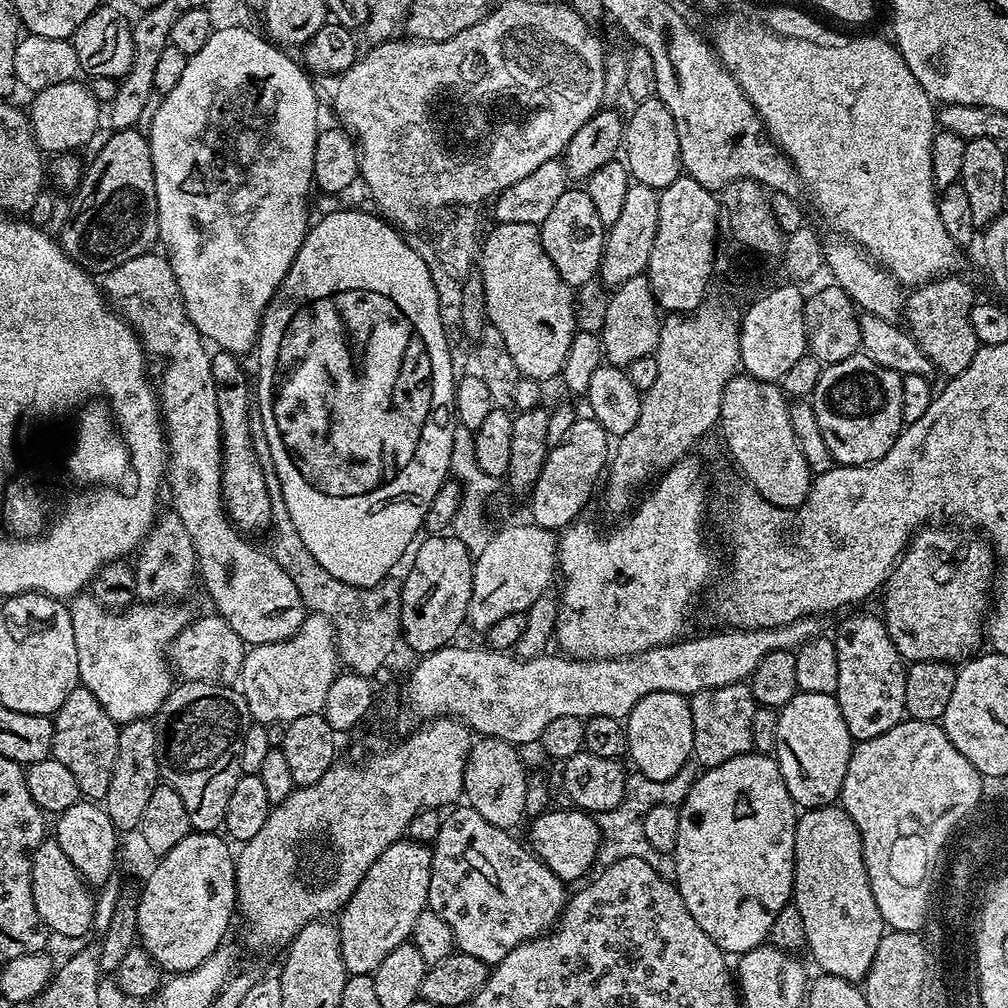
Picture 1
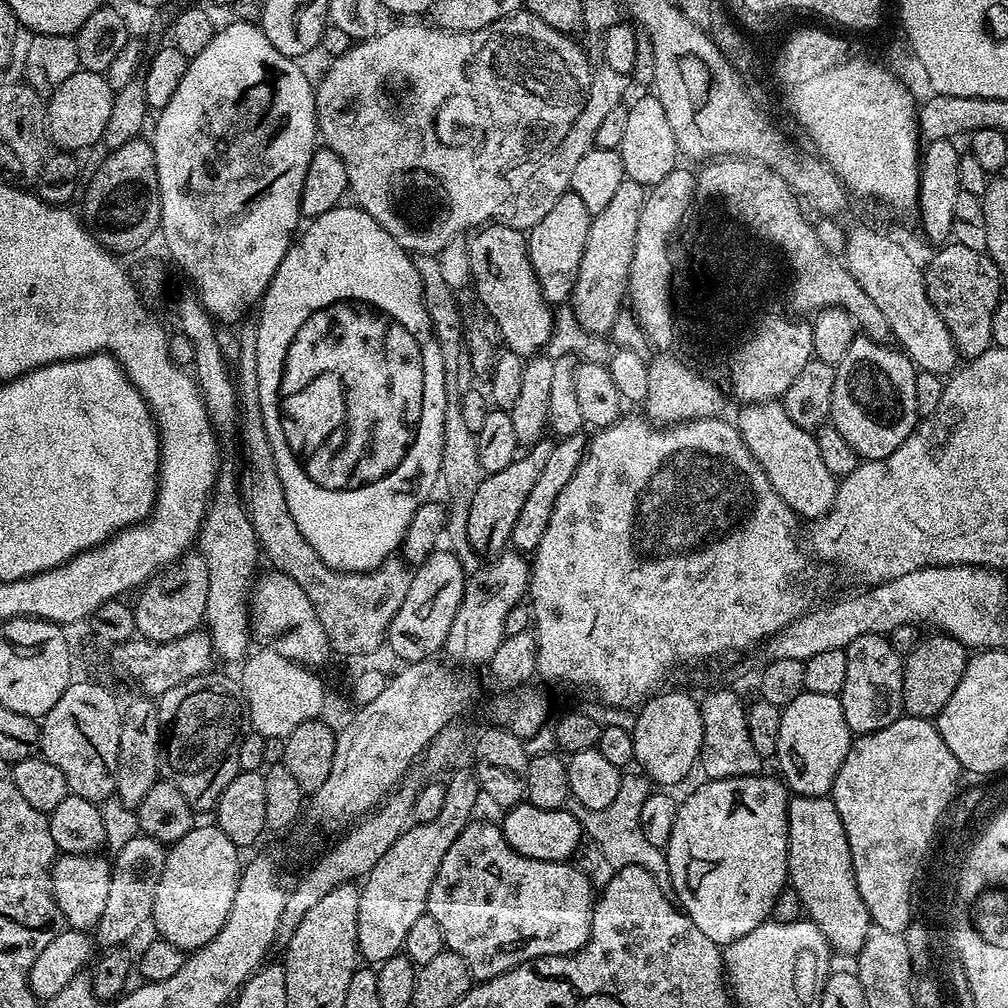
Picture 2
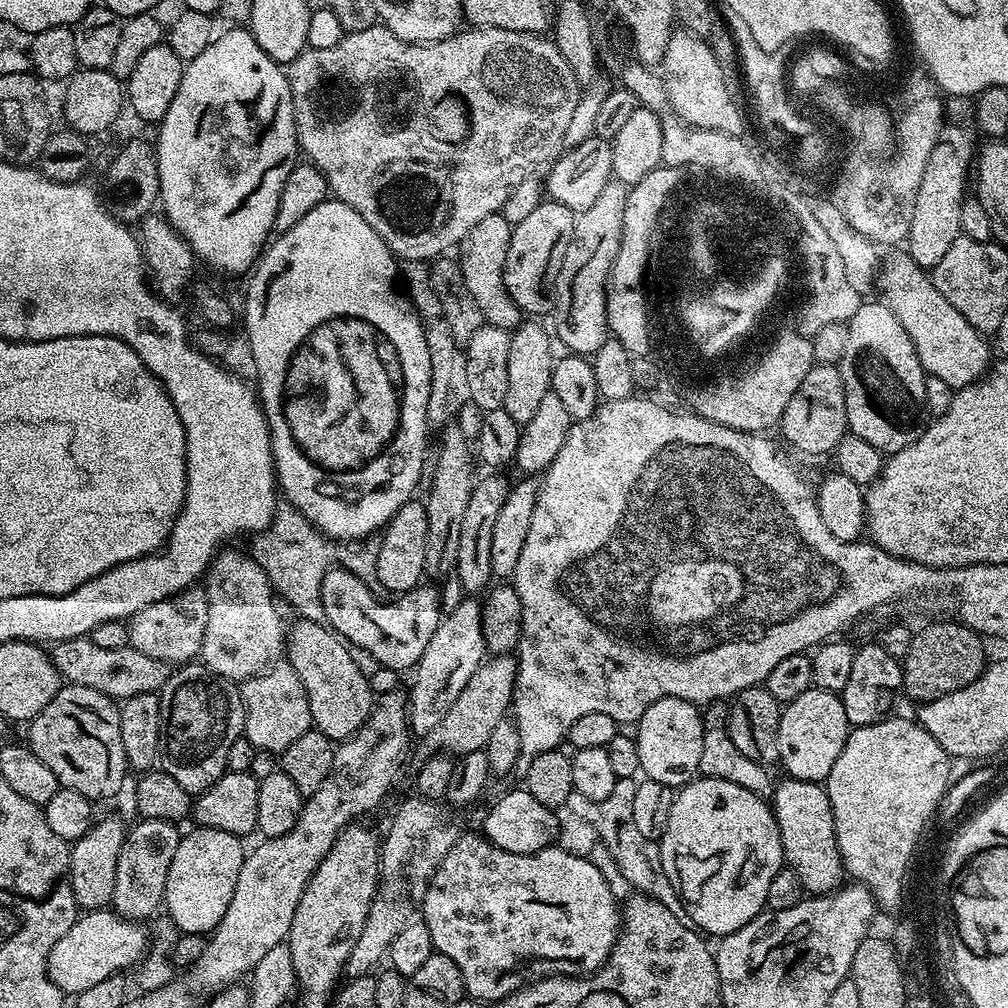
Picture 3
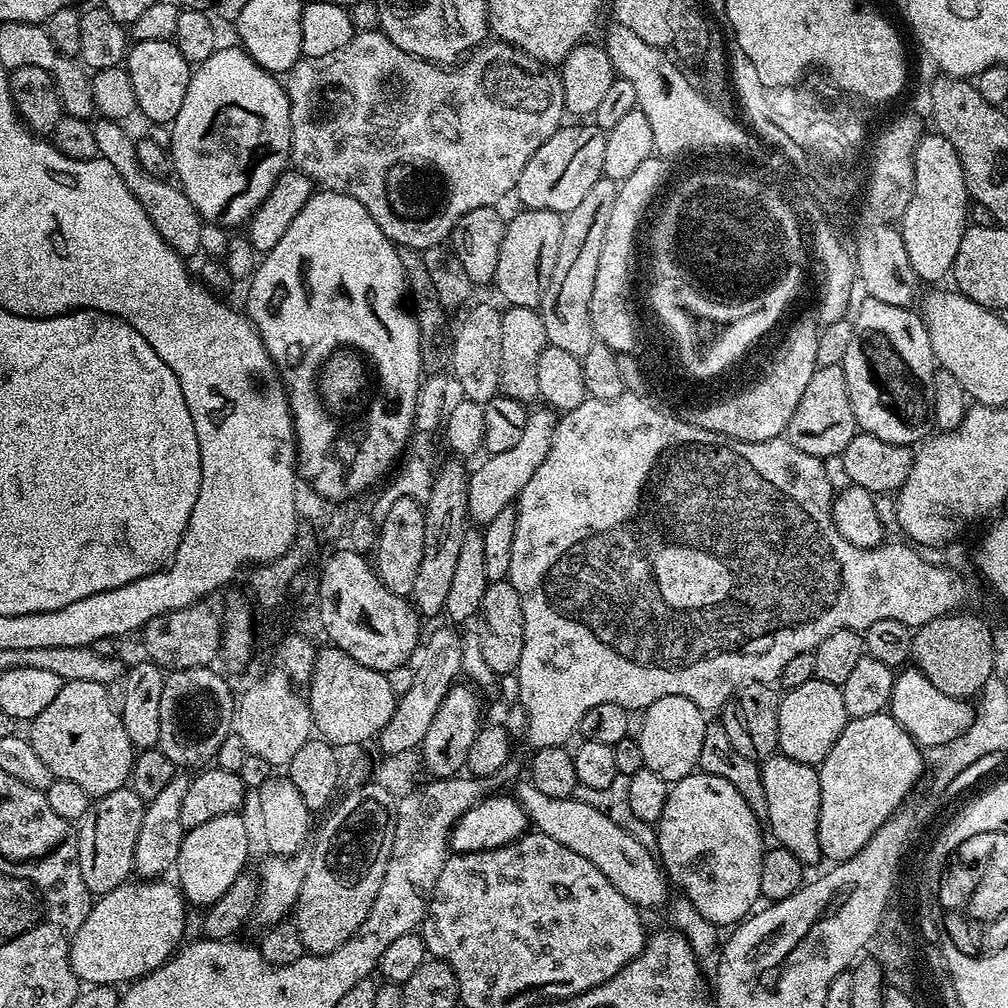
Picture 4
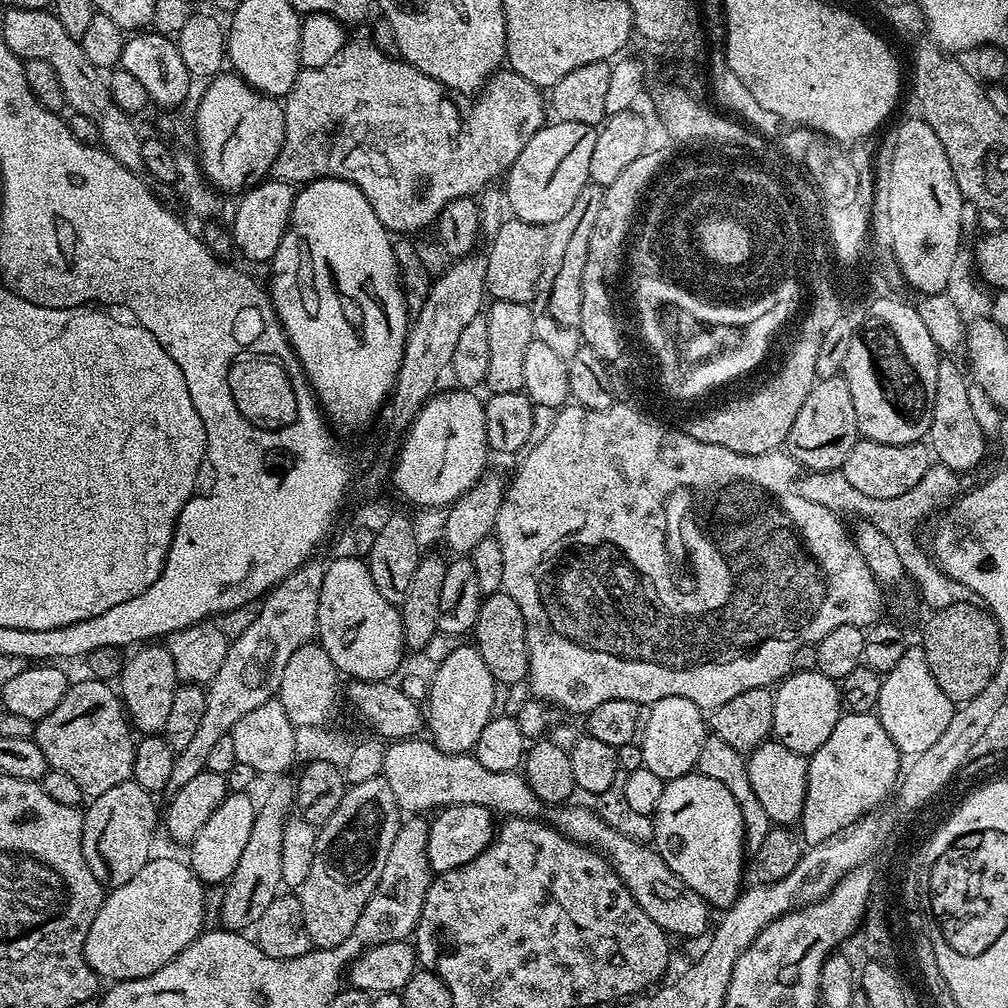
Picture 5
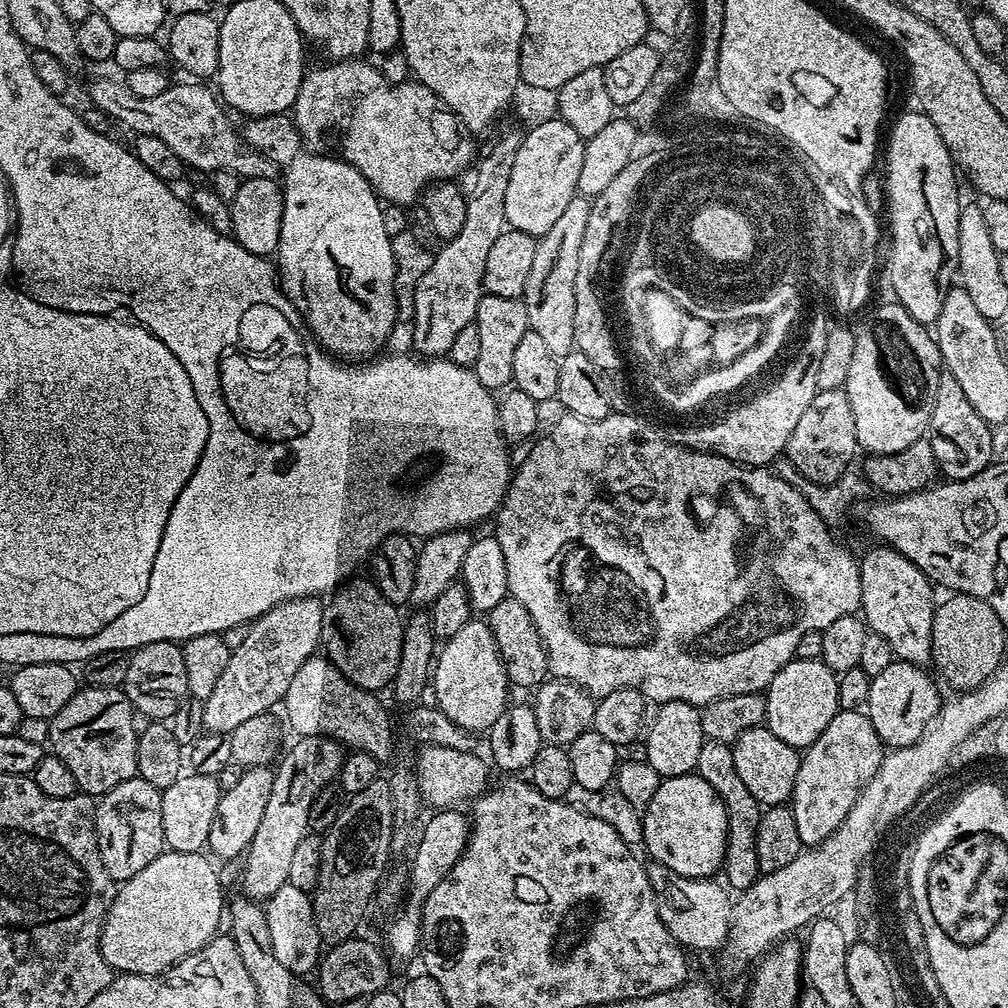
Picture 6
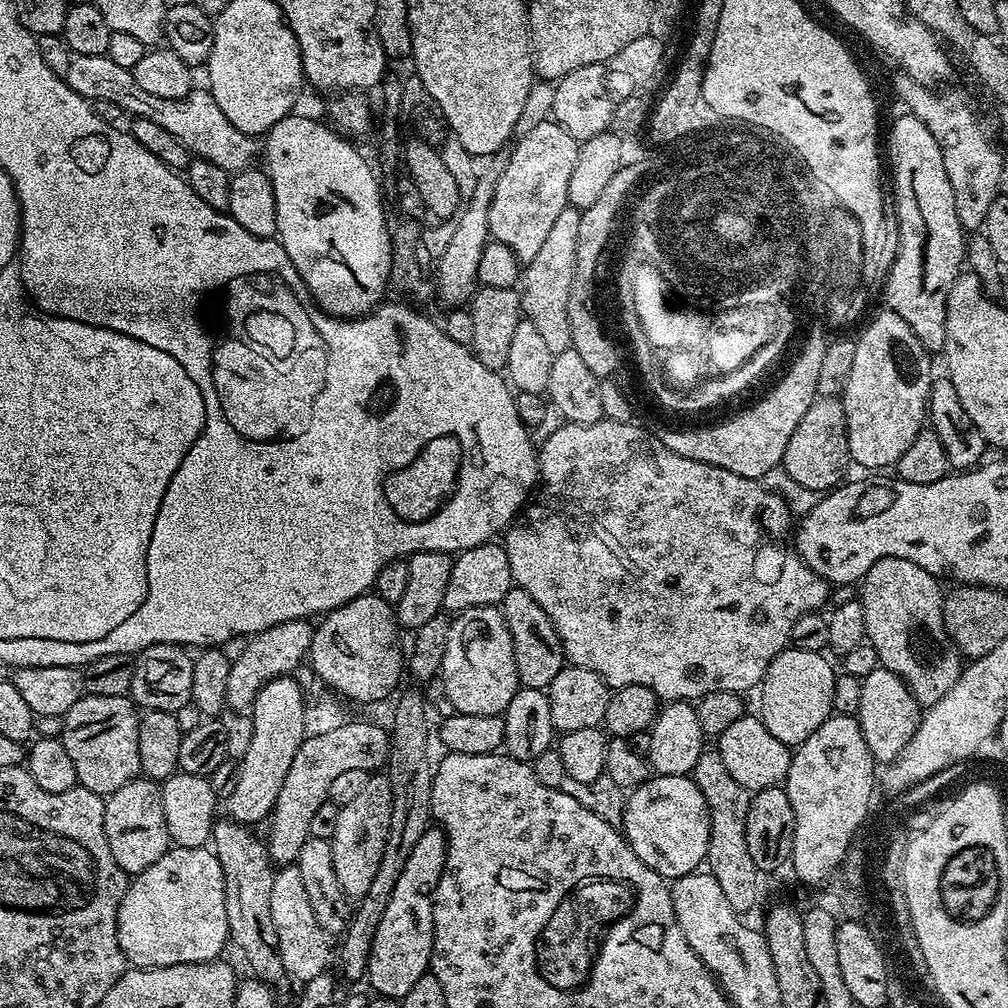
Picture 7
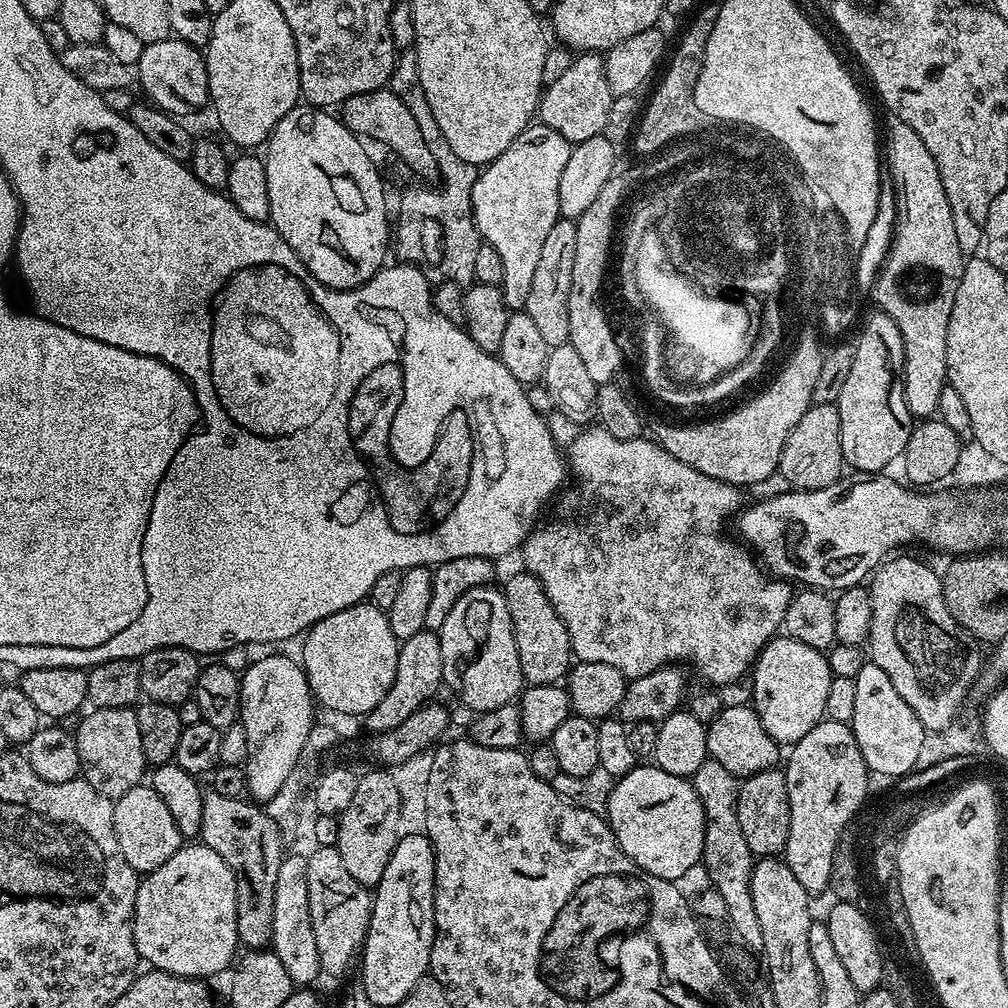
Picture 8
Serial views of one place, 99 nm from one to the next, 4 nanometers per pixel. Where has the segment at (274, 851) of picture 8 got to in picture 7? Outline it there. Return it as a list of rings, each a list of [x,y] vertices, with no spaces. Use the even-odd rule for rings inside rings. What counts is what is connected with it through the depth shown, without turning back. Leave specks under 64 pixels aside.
[[[221,819],[212,828],[212,850],[223,868],[229,941],[242,952],[255,979],[274,984],[287,975],[276,948],[277,930],[274,929],[270,909],[271,887],[276,872],[267,845],[251,832],[247,825]]]

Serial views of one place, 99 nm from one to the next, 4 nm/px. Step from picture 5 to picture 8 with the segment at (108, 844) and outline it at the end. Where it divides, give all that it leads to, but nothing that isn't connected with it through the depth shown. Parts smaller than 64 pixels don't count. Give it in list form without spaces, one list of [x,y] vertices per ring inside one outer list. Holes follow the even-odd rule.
[[[142,782],[137,788],[126,790],[113,803],[114,834],[118,838],[118,850],[122,850],[122,858],[130,862],[130,866],[138,874],[153,872],[162,862],[182,847],[182,837],[174,817],[166,807],[166,802],[154,794],[154,790],[147,783]]]

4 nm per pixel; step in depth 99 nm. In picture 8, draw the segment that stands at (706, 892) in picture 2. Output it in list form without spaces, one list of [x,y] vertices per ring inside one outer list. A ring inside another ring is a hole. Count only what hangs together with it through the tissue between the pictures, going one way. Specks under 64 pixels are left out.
[[[652,762],[641,763],[613,783],[606,819],[620,849],[635,864],[642,866],[642,870],[658,878],[680,882],[695,864],[697,867],[701,863],[704,854],[704,811],[698,794],[692,789],[691,779],[666,774],[666,770],[657,768]]]

